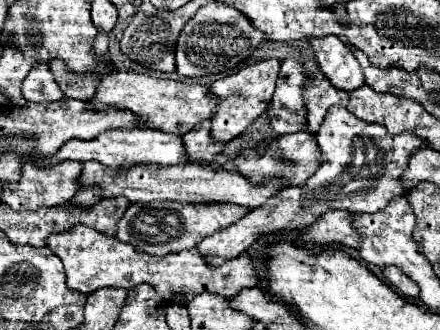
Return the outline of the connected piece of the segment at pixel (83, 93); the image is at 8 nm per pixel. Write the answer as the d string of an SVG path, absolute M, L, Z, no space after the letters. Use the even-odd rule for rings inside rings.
M51 60L49 62L49 70L51 70L55 82L59 84L59 88L63 90L63 94L67 98L89 100L95 94L95 90L97 90L99 78L103 78L103 74L109 74L111 70L115 70L115 66L103 66L93 76L79 76L75 72L69 72L65 68L63 60Z

